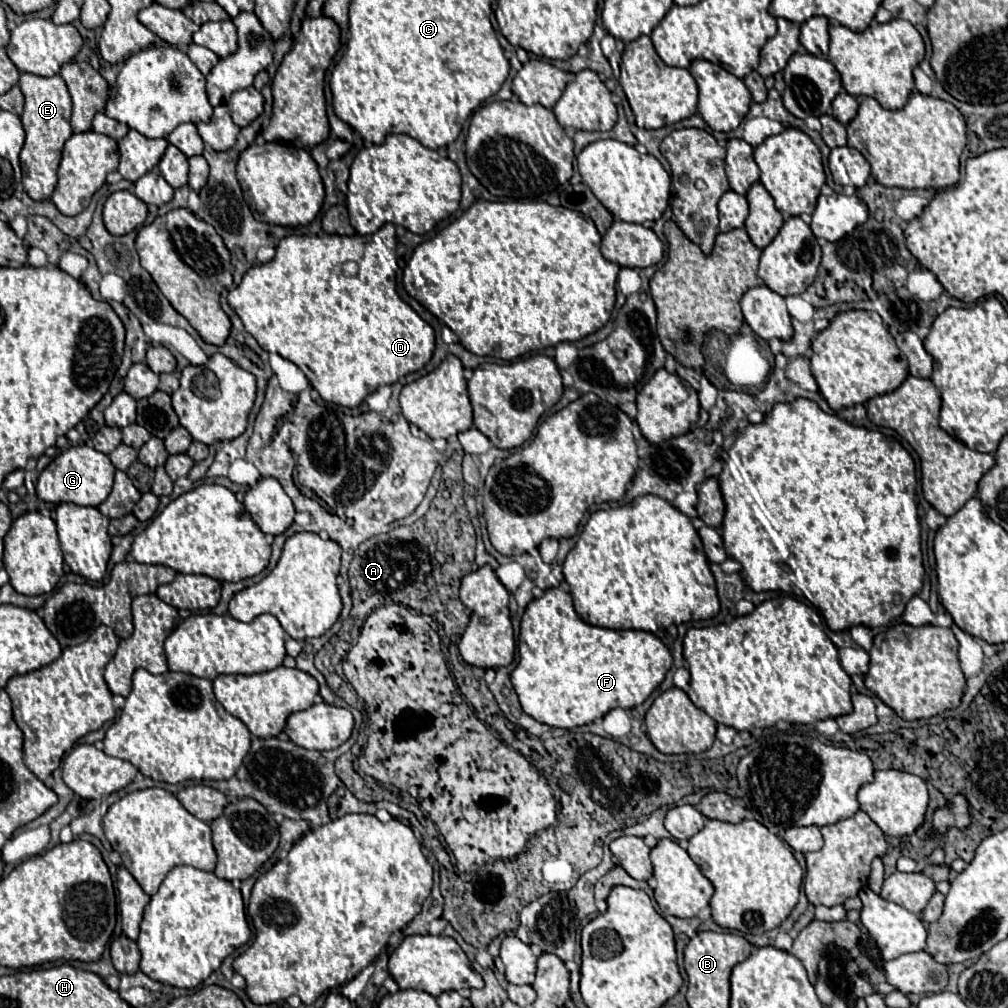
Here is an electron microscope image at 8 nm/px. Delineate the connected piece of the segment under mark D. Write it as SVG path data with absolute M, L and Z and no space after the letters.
M384 225L384 237L380 233L374 235L354 235L354 237L346 237L346 235L288 235L284 239L280 239L278 247L276 247L276 255L272 261L262 263L262 265L254 265L250 267L240 285L236 289L232 289L228 293L228 303L230 307L238 313L238 317L242 319L246 331L262 345L262 349L270 351L270 353L278 353L282 357L286 357L288 361L296 363L304 375L308 377L310 385L320 393L320 397L324 401L342 405L342 407L358 407L366 395L370 395L372 391L376 391L380 385L392 385L394 381L398 381L400 377L418 371L420 367L424 367L434 351L434 329L418 317L418 313L406 305L398 293L396 293L396 231L394 225Z

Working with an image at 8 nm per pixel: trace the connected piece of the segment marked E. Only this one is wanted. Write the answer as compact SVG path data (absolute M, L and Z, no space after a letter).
M22 73L18 81L22 93L24 93L24 113L20 115L24 131L26 131L26 143L20 153L22 163L22 183L26 193L40 201L48 199L56 187L56 171L62 157L62 147L72 135L70 127L70 113L72 113L72 101L68 87L60 75L52 77L40 77L32 73Z

